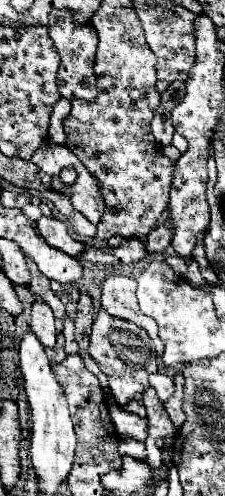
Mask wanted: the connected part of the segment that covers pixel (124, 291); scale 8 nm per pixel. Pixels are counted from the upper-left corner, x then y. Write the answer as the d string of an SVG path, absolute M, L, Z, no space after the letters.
M109 274L103 282L103 294L101 294L101 306L117 318L123 320L131 320L137 326L145 328L147 334L155 340L155 344L161 344L159 336L157 336L157 326L153 318L147 318L137 304L137 296L135 296L135 288L137 282L133 278L127 276L119 276L119 274Z

